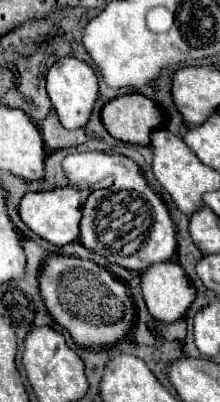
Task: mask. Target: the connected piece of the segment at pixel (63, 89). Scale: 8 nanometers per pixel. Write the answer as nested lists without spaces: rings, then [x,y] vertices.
[[[61,58],[59,62],[55,62],[49,72],[47,72],[47,94],[51,98],[51,104],[61,120],[61,124],[69,130],[75,130],[75,128],[81,128],[87,124],[91,112],[93,112],[93,106],[99,98],[99,86],[97,86],[97,74],[95,70],[77,60],[77,58]]]

